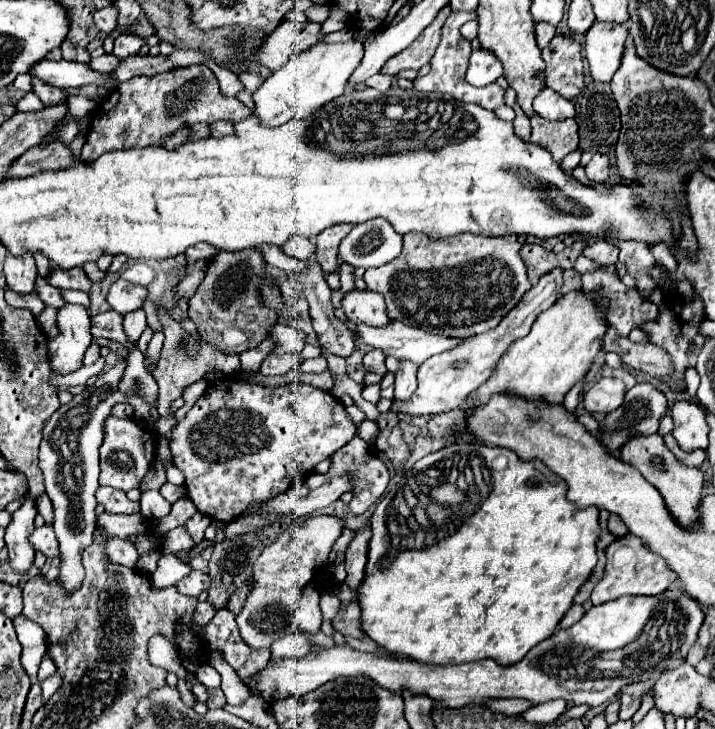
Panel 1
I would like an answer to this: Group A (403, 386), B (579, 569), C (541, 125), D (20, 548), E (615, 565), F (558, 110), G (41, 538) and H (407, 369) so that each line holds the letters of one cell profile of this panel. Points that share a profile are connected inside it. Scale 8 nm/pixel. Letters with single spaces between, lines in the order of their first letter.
A H
B
C
D
E
F
G

